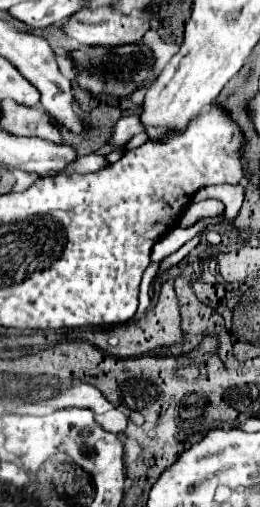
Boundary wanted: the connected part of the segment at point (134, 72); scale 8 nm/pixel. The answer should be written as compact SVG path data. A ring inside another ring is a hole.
M122 45L122 47L90 47L90 49L76 49L72 51L72 61L76 63L80 71L80 87L100 95L130 95L136 89L140 89L146 81L152 81L154 75L154 55L148 47L138 47L138 45Z

